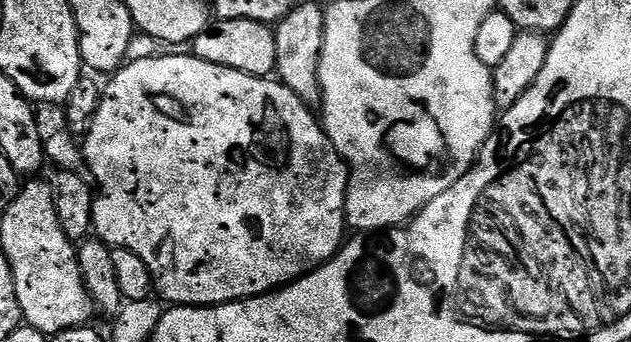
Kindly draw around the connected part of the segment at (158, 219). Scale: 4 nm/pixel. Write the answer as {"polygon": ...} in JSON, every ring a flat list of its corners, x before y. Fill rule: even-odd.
{"polygon":[[194,55,190,57,158,57,157,59,127,61,108,81,111,82,105,85,103,89,103,98,99,101,97,115,93,119,91,126,87,128,86,134,81,141,83,158,86,159,87,166,91,169,91,177,97,186,97,192,94,194,95,202,91,208,93,233,98,240,108,247,128,249,129,251,133,251,133,255,138,255,145,263,145,267,149,267,154,288,157,290,157,293,160,293,158,296,164,302,171,301,167,303,170,303,172,306,224,305,230,301,244,301,246,297,261,297,265,293,290,285,291,282,299,280,300,277,306,277,314,269,318,269,320,265,327,264,339,252,345,241,343,229,345,230,345,199,347,198,347,174,349,172,347,163,344,161,342,155,333,147,333,143,327,137,327,132,323,129,320,118,316,114,315,117,311,114,314,113,312,106,305,104,297,95,293,95,293,91,289,91,289,87,285,87,282,81,268,79,267,77,254,77,236,69,221,67,217,63,203,61,200,57]]}

